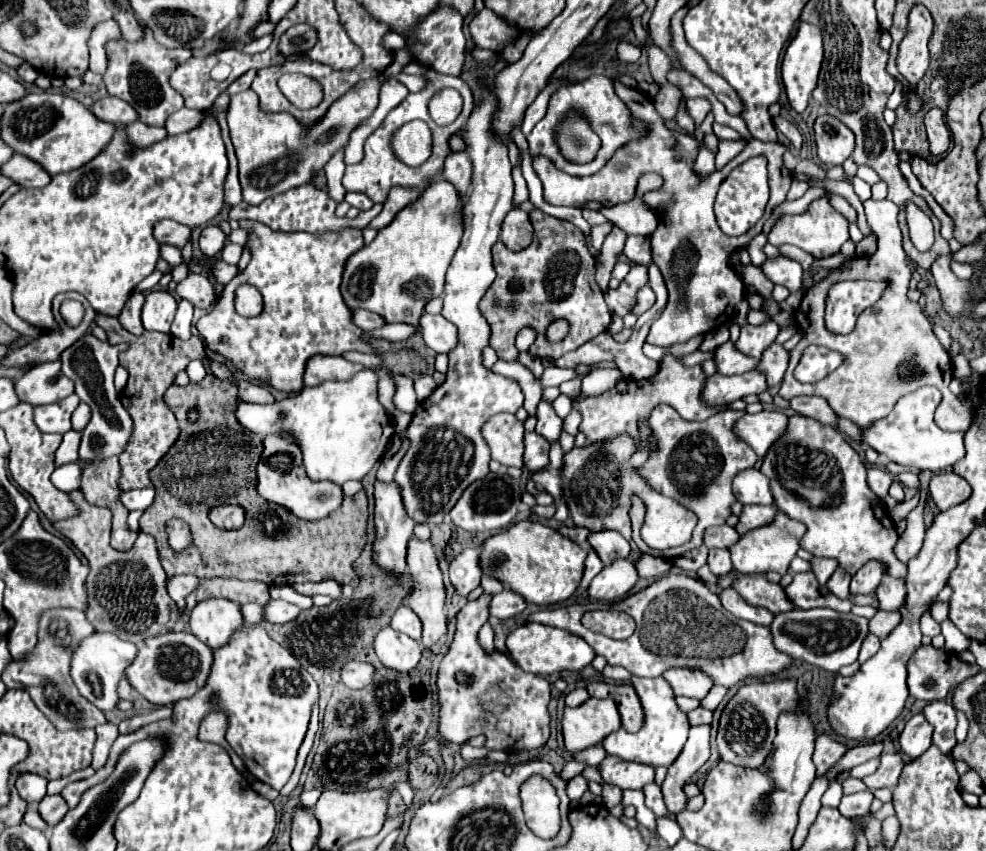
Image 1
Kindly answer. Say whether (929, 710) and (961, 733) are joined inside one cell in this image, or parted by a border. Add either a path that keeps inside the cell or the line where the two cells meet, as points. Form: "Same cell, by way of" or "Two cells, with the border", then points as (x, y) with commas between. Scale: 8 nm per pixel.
Two cells, with the border (954, 742), (954, 733), (958, 723), (956, 709)

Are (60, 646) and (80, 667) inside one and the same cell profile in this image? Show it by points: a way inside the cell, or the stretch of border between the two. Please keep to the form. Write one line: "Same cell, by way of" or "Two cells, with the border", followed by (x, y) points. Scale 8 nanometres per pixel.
Two cells, with the border (96, 631), (92, 633), (92, 636), (86, 637), (78, 645), (78, 648), (73, 650), (70, 673), (79, 692), (91, 704), (94, 704), (105, 713)

